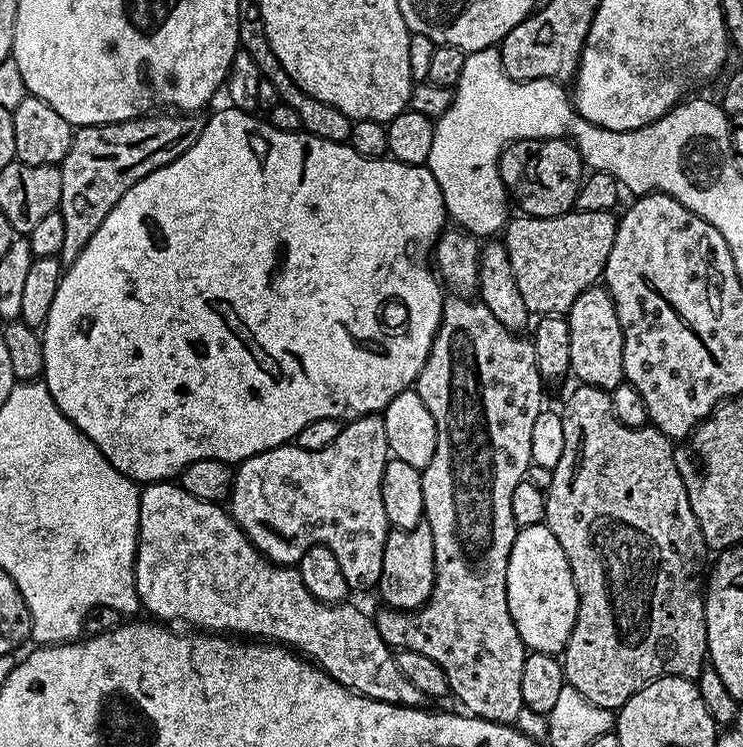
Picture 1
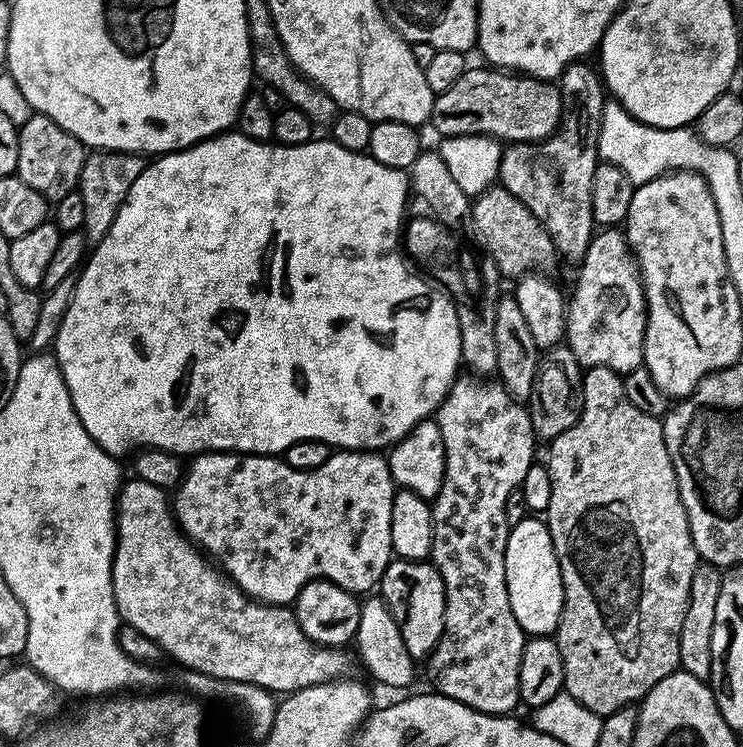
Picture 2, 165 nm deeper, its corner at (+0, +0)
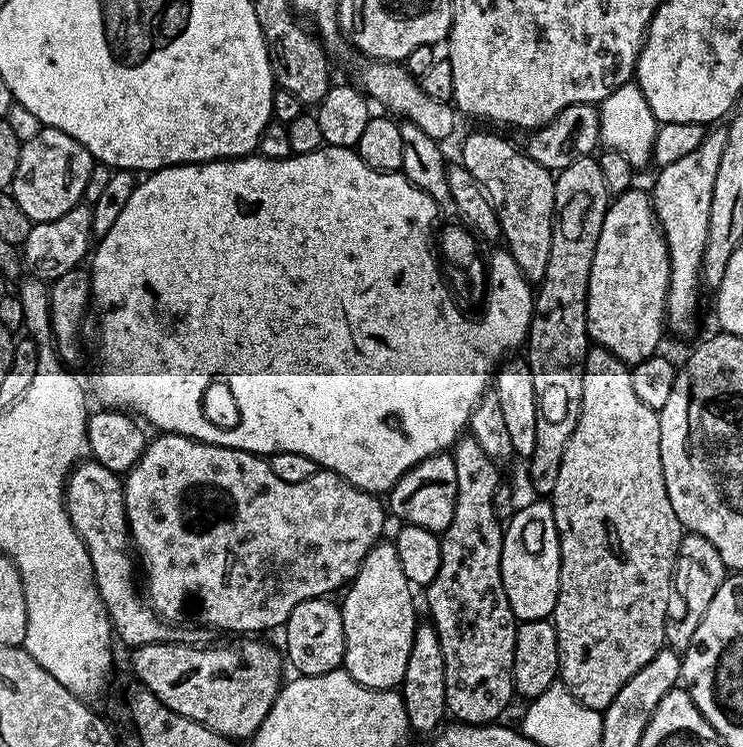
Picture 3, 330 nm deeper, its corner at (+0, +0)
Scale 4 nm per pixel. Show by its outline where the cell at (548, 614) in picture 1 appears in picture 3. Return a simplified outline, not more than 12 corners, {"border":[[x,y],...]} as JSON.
{"border":[[547,499],[517,507],[500,569],[520,622],[549,619],[560,535]]}

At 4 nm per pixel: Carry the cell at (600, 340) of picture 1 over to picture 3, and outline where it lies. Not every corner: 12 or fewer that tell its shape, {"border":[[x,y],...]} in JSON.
{"border":[[647,191],[609,203],[588,339],[629,366],[666,336],[670,258]]}

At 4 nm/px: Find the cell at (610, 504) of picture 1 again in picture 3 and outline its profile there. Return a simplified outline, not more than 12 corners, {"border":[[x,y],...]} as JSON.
{"border":[[589,347],[550,503],[559,679],[603,710],[665,647],[660,413]]}

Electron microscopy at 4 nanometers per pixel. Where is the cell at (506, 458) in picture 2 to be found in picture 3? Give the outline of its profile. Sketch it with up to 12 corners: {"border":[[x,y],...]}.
{"border":[[457,440],[454,518],[426,585],[446,706],[501,719],[517,618],[492,509],[501,469]]}

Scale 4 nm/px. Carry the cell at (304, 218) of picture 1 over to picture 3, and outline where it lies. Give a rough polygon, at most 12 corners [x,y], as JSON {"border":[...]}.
{"border":[[333,144],[157,168],[97,405],[387,494],[528,339]]}

